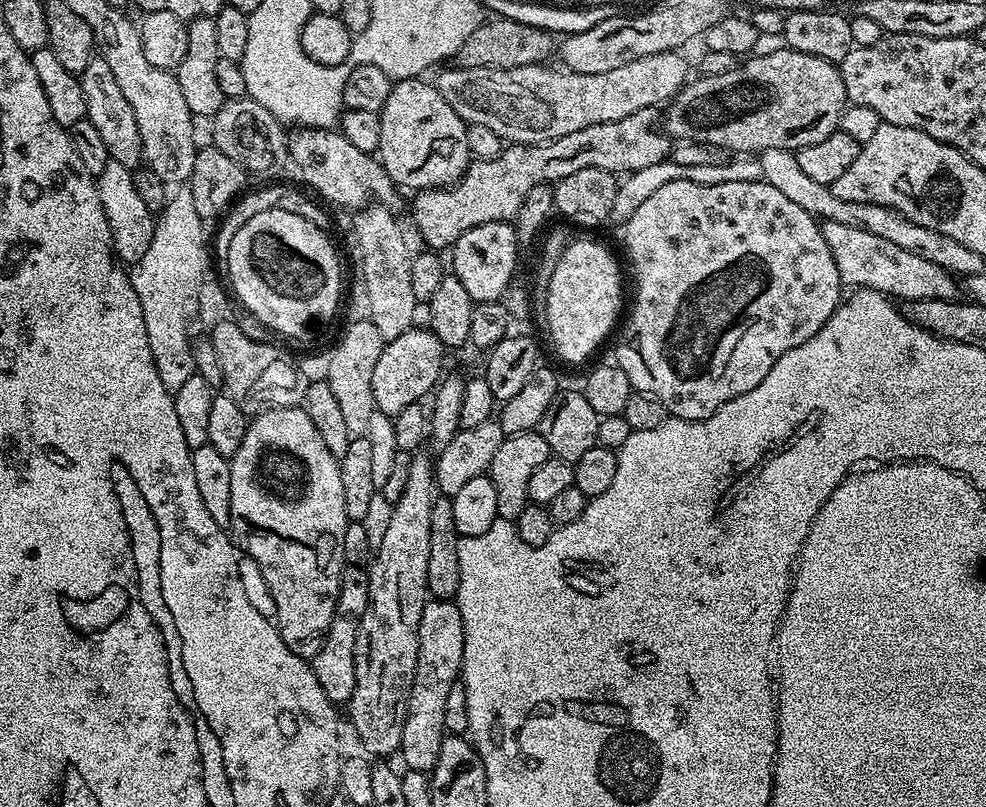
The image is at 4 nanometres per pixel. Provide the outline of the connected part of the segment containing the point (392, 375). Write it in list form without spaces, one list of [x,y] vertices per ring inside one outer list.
[[[413,326],[406,334],[387,341],[382,350],[382,358],[378,358],[378,366],[374,366],[376,410],[395,418],[402,410],[406,410],[406,406],[421,403],[441,379],[440,367],[444,364],[444,355],[444,345],[424,326]]]

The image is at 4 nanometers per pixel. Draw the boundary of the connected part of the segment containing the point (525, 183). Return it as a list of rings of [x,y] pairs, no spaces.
[[[656,108],[638,110],[614,122],[586,126],[586,130],[574,130],[574,134],[566,134],[551,140],[549,144],[509,143],[498,154],[498,158],[473,159],[455,184],[417,191],[412,200],[412,220],[429,249],[447,249],[474,226],[499,220],[511,221],[518,214],[518,206],[522,206],[526,194],[534,186],[552,184],[575,174],[577,170],[587,168],[613,174],[637,172],[642,170],[642,166],[654,166],[669,159],[668,143],[669,137],[658,123]]]

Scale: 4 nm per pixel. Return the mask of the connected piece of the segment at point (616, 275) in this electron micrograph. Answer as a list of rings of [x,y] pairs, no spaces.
[[[592,240],[569,243],[550,278],[546,303],[548,336],[556,340],[557,354],[568,364],[590,355],[603,342],[604,332],[611,330],[612,316],[620,312],[620,264],[612,260],[611,250]]]

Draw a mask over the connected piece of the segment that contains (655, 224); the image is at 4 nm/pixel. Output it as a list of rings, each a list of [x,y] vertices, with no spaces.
[[[762,178],[759,180],[718,182],[717,184],[691,184],[685,180],[666,182],[666,186],[662,186],[655,194],[650,194],[650,198],[646,198],[646,202],[642,202],[642,206],[638,206],[638,210],[634,210],[634,214],[627,224],[623,225],[622,232],[624,232],[624,248],[628,251],[628,260],[632,263],[633,274],[636,275],[636,297],[632,300],[632,313],[629,314],[628,321],[625,322],[624,329],[621,330],[620,337],[616,340],[614,363],[622,370],[622,374],[626,374],[626,378],[630,378],[635,391],[645,392],[648,396],[658,398],[658,402],[662,402],[669,417],[677,420],[705,420],[710,418],[710,414],[714,414],[726,402],[746,394],[746,390],[754,390],[754,386],[758,386],[758,382],[762,382],[762,378],[766,378],[766,374],[770,374],[770,366],[774,366],[774,362],[778,362],[778,358],[782,358],[782,354],[786,354],[786,350],[790,350],[794,346],[802,346],[802,342],[806,342],[806,338],[814,338],[814,334],[818,334],[818,330],[822,330],[825,322],[836,312],[836,307],[842,303],[842,295],[840,296],[842,285],[838,268],[834,266],[834,258],[830,255],[830,248],[826,246],[826,240],[822,238],[817,217],[802,210],[802,206],[798,206],[795,202],[790,202],[790,198],[786,198],[786,194],[774,190],[774,186],[770,186]]]

